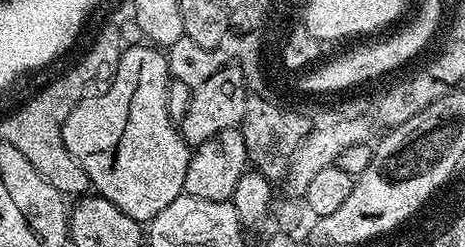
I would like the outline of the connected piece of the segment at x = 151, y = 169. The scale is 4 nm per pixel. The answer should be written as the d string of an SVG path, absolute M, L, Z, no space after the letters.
M154 45L142 46L124 46L115 78L106 84L107 91L101 92L99 96L91 93L82 99L73 113L65 117L61 137L65 141L65 149L69 149L81 169L85 169L92 188L98 194L113 201L121 213L129 213L129 217L140 221L150 221L157 217L157 213L161 213L161 209L165 209L165 205L184 194L185 173L191 160L192 148L183 140L167 108L168 84L173 79L169 59Z

